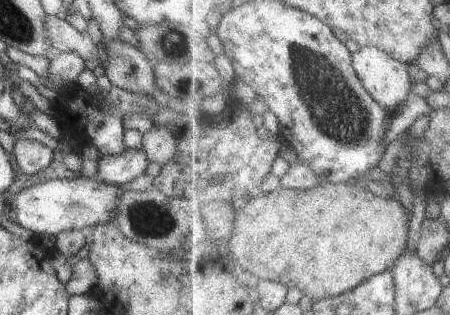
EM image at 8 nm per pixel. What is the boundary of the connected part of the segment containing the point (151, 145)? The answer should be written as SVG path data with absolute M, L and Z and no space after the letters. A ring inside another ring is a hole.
M153 128L143 135L142 149L147 153L150 163L157 162L157 164L165 166L175 156L178 140L176 134L168 129L159 128L156 130Z

